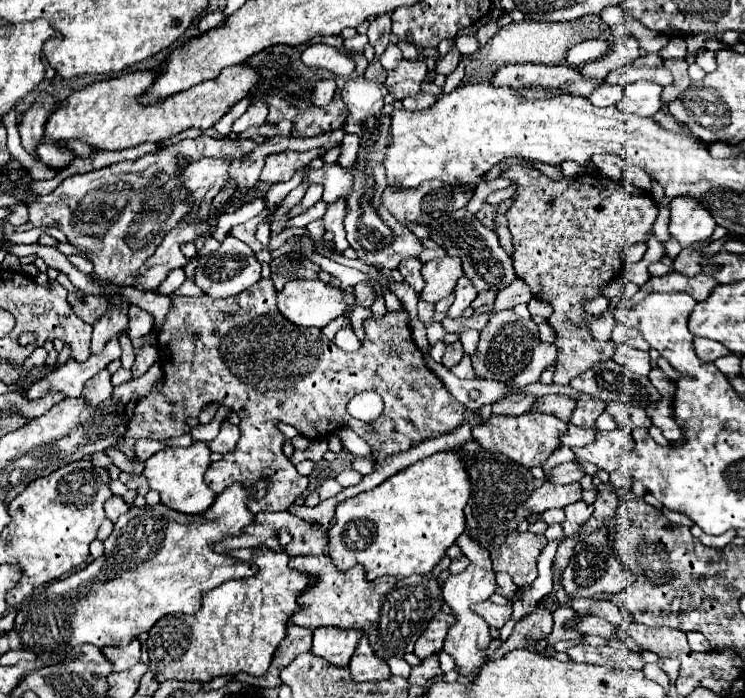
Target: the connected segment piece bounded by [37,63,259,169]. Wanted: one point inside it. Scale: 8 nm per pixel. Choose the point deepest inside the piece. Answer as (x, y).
(107, 114)

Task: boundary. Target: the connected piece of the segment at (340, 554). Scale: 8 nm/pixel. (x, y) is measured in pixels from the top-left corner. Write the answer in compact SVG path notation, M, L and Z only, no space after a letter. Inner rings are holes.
M453 451L435 453L399 471L371 491L337 505L335 525L329 535L329 557L339 571L363 565L367 579L383 575L425 575L465 531L463 507L471 495L463 455Z

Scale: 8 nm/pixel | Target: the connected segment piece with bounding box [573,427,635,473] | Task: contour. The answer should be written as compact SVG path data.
M623 429L613 431L597 431L597 437L593 443L585 447L575 447L575 455L579 461L591 461L603 471L615 471L619 467L619 461L629 455L635 449L635 441L631 433Z

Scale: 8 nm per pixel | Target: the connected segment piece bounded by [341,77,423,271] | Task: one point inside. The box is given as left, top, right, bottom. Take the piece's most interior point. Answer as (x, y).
(381, 242)

